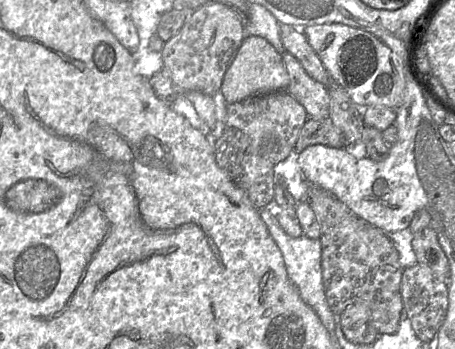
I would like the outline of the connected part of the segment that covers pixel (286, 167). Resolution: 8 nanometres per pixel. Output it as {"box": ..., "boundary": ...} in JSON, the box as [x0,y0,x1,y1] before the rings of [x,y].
{"box":[274,153,309,202],"boundary":[[[298,153],[291,154],[274,167],[274,185],[277,181],[284,181],[289,193],[297,202],[307,201],[309,184],[298,164]]]}

